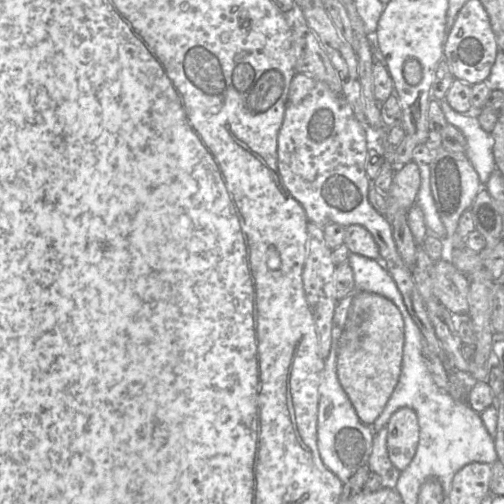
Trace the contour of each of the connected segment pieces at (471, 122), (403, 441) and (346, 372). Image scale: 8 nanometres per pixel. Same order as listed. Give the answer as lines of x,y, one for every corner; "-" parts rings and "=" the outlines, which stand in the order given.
445,99
440,100
440,105
447,122
457,127
465,136
465,154
477,172
480,182
486,184
496,169
493,137
483,130
475,113
459,113
=
398,409
387,424
387,450
391,463
400,471
406,469
417,451
419,424
415,411
=
356,291
353,310
360,310
363,323
357,337
339,344
337,375
339,382
354,407
359,419
372,426
390,399
402,369
404,320
396,305
384,296

